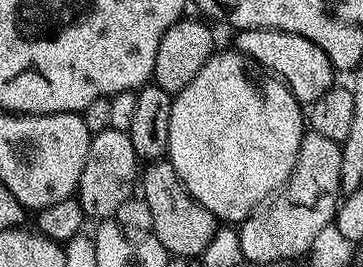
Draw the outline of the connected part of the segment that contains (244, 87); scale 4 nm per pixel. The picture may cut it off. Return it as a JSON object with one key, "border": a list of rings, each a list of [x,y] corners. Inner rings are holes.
{"border":[[[229,50],[229,52],[220,51],[213,51],[211,58],[206,62],[206,66],[202,66],[202,70],[198,70],[198,74],[194,77],[194,82],[190,82],[190,86],[186,86],[181,92],[175,93],[172,109],[170,110],[170,138],[168,139],[168,155],[166,159],[172,163],[178,178],[184,183],[188,193],[199,204],[206,206],[206,210],[210,210],[210,214],[214,214],[217,221],[227,222],[229,225],[236,226],[247,220],[265,202],[271,201],[279,193],[280,189],[287,184],[296,165],[298,150],[302,146],[302,138],[306,131],[306,116],[302,111],[302,105],[298,103],[292,91],[279,78],[259,80],[256,77],[256,72],[258,73],[257,65],[249,60],[247,56],[235,50]]]}

